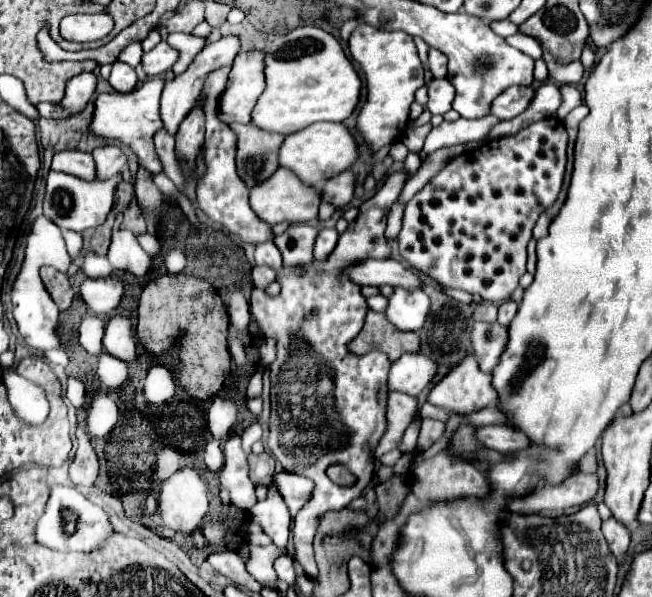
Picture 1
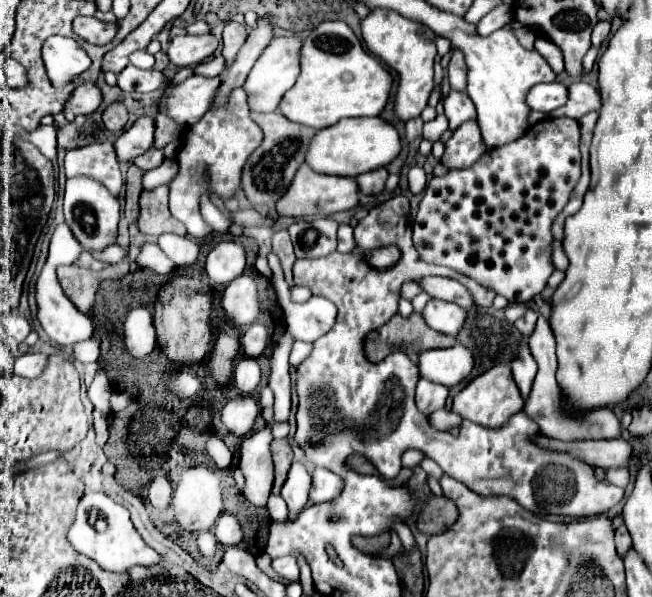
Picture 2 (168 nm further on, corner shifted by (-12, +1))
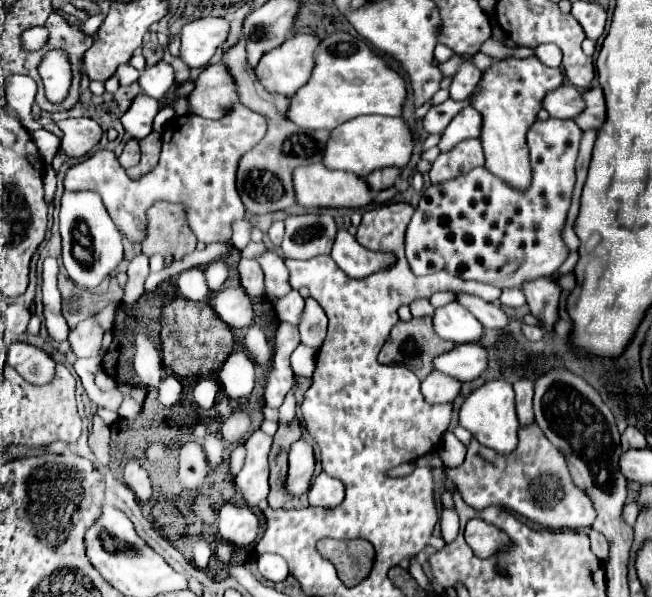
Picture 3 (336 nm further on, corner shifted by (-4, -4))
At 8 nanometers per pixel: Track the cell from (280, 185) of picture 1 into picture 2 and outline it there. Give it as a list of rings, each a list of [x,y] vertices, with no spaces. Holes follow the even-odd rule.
[[[306,163],[296,171],[286,193],[276,201],[276,211],[280,217],[328,217],[338,211],[348,211],[358,205],[358,185],[348,177],[324,177],[312,171]]]

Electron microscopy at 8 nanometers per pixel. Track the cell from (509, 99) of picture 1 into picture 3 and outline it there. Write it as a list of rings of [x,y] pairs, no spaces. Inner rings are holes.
[[[564,84],[556,88],[552,94],[548,94],[548,98],[544,98],[544,108],[554,118],[570,120],[584,110],[584,100],[578,88],[574,88],[572,84]]]

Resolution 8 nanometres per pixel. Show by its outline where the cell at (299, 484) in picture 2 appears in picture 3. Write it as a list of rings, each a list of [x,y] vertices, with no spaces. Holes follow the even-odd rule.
[[[296,440],[290,450],[290,470],[288,470],[288,492],[292,496],[298,496],[310,488],[310,478],[314,474],[316,458],[314,458],[314,446],[308,440]]]

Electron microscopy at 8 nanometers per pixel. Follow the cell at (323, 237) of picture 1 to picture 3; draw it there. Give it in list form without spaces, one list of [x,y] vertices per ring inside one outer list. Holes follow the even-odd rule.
[[[338,230],[332,248],[332,260],[350,278],[364,278],[396,262],[393,254],[370,252],[356,242],[348,230]]]

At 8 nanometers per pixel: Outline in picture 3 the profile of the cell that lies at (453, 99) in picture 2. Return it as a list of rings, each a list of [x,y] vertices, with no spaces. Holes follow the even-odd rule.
[[[468,106],[464,108],[450,124],[448,128],[444,130],[442,134],[442,140],[438,144],[438,148],[442,152],[448,152],[452,150],[456,144],[460,144],[462,140],[468,140],[468,138],[480,138],[480,130],[482,130],[482,114]]]

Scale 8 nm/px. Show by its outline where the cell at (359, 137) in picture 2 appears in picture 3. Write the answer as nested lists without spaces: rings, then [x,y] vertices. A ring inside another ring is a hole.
[[[360,116],[332,130],[330,140],[328,140],[328,150],[322,162],[330,170],[346,170],[346,172],[354,172],[366,178],[376,168],[386,168],[386,166],[404,168],[410,162],[412,150],[414,150],[414,136],[402,118]]]

